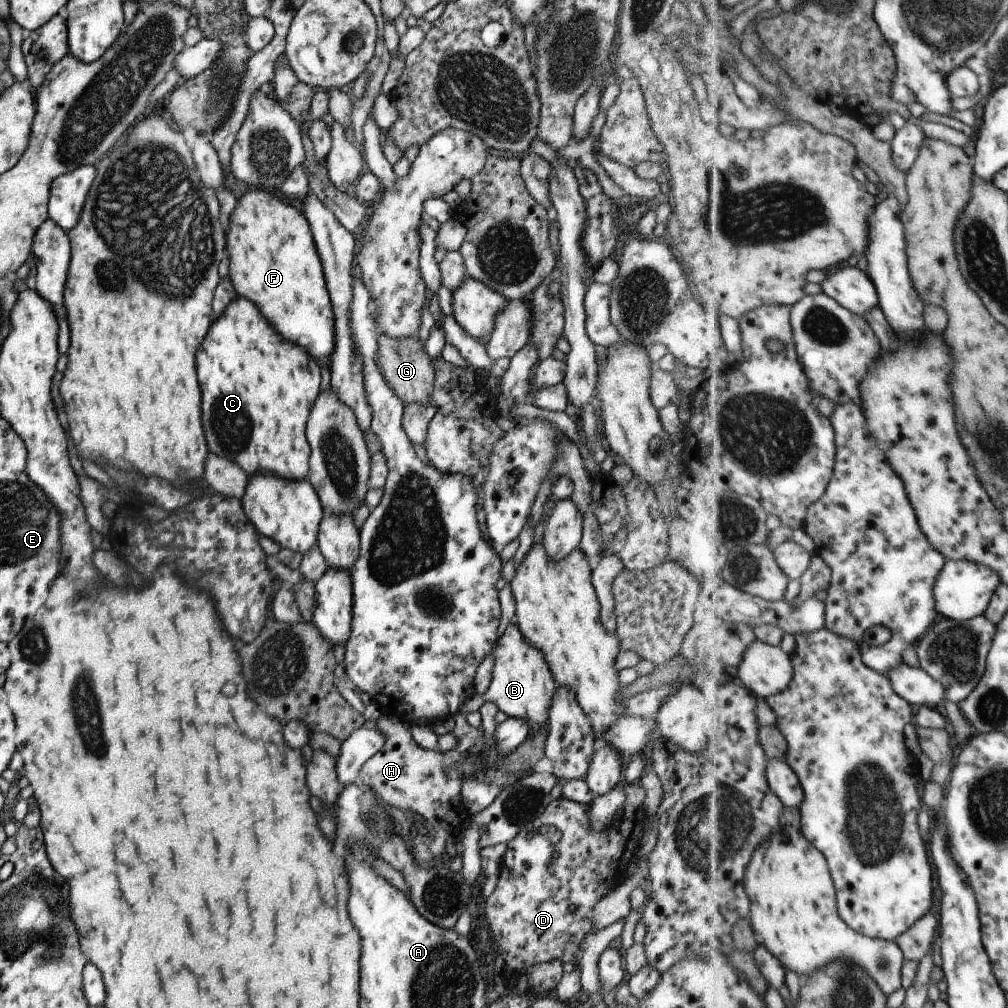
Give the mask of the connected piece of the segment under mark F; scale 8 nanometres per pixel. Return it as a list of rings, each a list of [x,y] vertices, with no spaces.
[[[249,187],[236,200],[234,216],[230,222],[230,232],[226,234],[226,252],[230,260],[229,277],[239,296],[250,299],[260,310],[260,314],[272,324],[272,328],[306,350],[320,367],[330,367],[330,358],[334,352],[334,312],[326,288],[326,279],[320,257],[310,232],[310,223],[306,216],[291,204],[285,204],[272,191]]]

